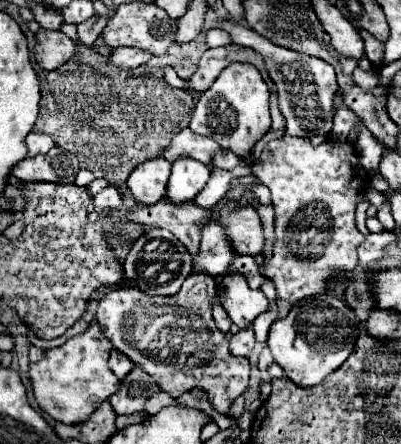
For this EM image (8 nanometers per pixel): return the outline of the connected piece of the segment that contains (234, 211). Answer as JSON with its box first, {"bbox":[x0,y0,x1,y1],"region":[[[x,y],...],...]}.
{"bbox":[204,175,270,257],"region":[[[253,175],[240,178],[239,185],[226,193],[228,203],[220,211],[214,211],[210,219],[204,221],[204,223],[222,221],[232,251],[238,255],[252,255],[252,257],[258,255],[264,245],[262,223],[254,207],[238,207],[238,203],[245,191],[251,191],[260,204],[270,204],[269,189],[262,184],[253,186],[255,179]]]}

